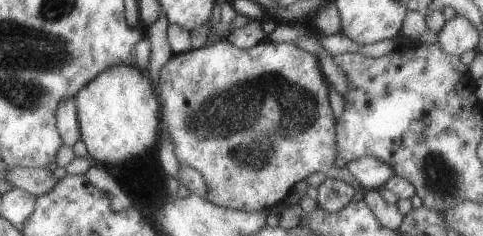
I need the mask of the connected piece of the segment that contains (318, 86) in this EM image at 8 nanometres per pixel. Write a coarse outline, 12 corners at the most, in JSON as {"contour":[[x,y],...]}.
{"contour":[[227,39],[159,72],[180,166],[215,206],[284,202],[335,164],[315,55]]}

